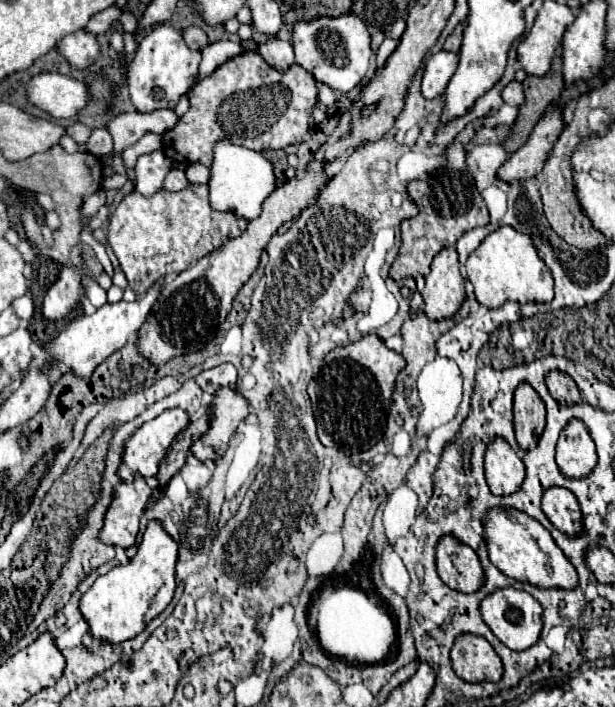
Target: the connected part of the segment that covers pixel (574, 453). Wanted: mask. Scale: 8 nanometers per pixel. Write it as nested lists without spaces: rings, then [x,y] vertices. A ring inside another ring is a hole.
[[[577,418],[569,420],[569,424],[561,430],[557,442],[557,466],[567,478],[583,478],[597,464],[595,442],[589,436],[585,424]]]

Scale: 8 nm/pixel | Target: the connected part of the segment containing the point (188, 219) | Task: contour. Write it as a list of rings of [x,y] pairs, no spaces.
[[[189,184],[181,192],[161,188],[145,198],[137,190],[127,194],[109,216],[107,240],[119,260],[129,288],[135,294],[145,294],[159,278],[173,276],[213,248],[221,246],[227,238],[243,234],[247,222],[233,216],[233,212],[217,212],[209,204],[209,188]]]

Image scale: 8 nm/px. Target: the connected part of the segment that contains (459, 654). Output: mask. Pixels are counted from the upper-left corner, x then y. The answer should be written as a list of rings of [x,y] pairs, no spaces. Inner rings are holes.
[[[473,634],[457,636],[451,648],[451,666],[455,674],[467,682],[497,682],[503,674],[501,658],[493,646],[483,636]]]

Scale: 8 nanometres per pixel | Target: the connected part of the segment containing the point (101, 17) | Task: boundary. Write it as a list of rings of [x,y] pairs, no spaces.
[[[109,6],[107,10],[97,12],[85,26],[85,32],[89,34],[103,34],[111,28],[119,28],[119,14],[121,10],[117,6]]]

